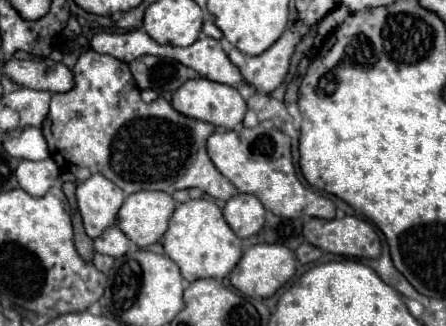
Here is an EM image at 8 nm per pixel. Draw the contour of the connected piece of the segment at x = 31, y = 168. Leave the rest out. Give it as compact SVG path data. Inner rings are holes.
M53 158L41 160L41 162L31 162L31 160L21 160L15 172L19 186L31 194L31 196L45 196L47 190L55 184L59 176L59 166L55 166Z

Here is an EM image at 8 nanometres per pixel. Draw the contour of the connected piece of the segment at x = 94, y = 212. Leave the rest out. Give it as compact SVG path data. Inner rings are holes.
M95 174L77 184L77 204L83 216L83 226L91 238L103 234L115 224L115 216L125 202L125 192L119 190L103 174Z

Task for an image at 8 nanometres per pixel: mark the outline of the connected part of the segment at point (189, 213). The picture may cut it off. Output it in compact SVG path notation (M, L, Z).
M199 198L183 202L175 208L175 214L169 220L169 230L163 236L165 254L177 262L181 276L189 282L199 278L225 278L241 258L241 240L227 226L223 212L215 200Z

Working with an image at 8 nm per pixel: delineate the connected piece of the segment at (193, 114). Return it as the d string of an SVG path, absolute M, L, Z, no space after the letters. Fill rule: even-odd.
M193 78L191 82L185 82L173 94L171 104L175 106L175 110L179 110L181 114L187 114L189 118L211 122L211 124L223 126L227 130L239 128L239 124L243 122L245 112L247 112L247 104L245 104L243 96L237 92L237 88L227 86L227 84L219 84L219 82L213 82L207 78Z

